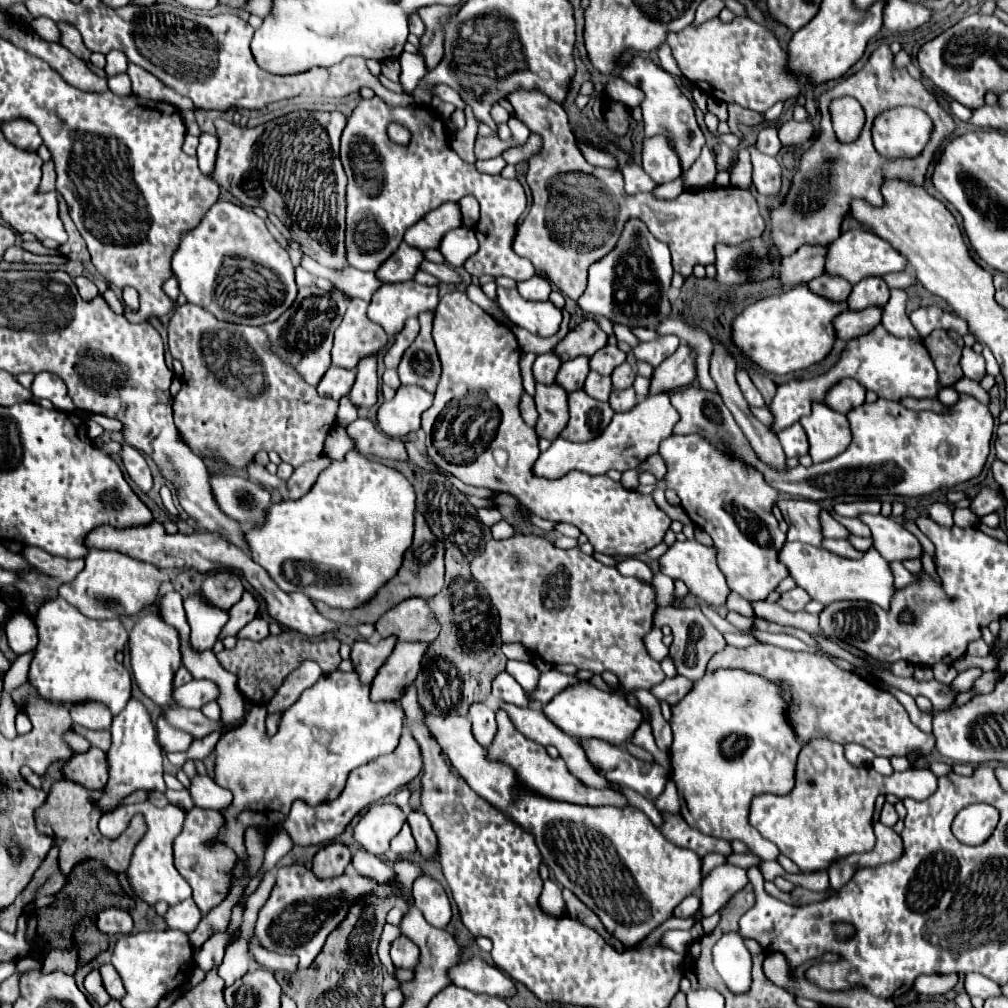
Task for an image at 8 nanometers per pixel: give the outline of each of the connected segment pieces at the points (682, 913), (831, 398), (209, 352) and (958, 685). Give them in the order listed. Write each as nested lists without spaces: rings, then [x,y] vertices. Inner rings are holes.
[[[691,895],[691,897],[687,897],[685,901],[681,901],[679,905],[677,905],[677,909],[675,909],[675,917],[689,917],[689,915],[693,915],[697,909],[701,907],[701,901],[699,901],[699,897],[697,895]]]
[[[843,379],[825,397],[825,405],[843,415],[847,415],[851,409],[863,405],[863,401],[865,401],[865,389],[851,379]]]
[[[185,303],[185,305],[179,305],[173,313],[173,317],[169,319],[169,325],[167,325],[167,335],[169,335],[169,351],[175,359],[179,359],[183,363],[183,379],[181,379],[181,389],[179,393],[175,395],[173,399],[173,419],[175,419],[175,427],[179,431],[179,435],[183,437],[185,445],[189,449],[195,451],[195,455],[199,455],[201,459],[213,459],[213,461],[221,461],[233,469],[245,469],[255,453],[259,451],[275,451],[279,453],[279,457],[289,463],[291,467],[299,467],[307,461],[315,461],[321,457],[321,449],[323,449],[323,441],[329,433],[329,429],[333,427],[335,423],[335,411],[337,411],[337,401],[331,401],[329,397],[319,397],[315,393],[315,387],[307,385],[299,373],[295,373],[295,369],[291,369],[289,365],[283,365],[283,361],[279,361],[279,357],[275,357],[273,353],[269,353],[269,345],[267,345],[267,335],[263,333],[261,327],[247,327],[247,325],[233,325],[233,323],[227,323],[227,321],[219,321],[215,319],[211,313],[207,313],[205,309],[193,305],[193,303]]]
[[[977,667],[959,673],[957,679],[951,683],[951,691],[955,691],[955,693],[965,693],[965,691],[969,691],[969,689],[973,687],[973,683],[979,679],[982,673],[983,671],[977,669]]]

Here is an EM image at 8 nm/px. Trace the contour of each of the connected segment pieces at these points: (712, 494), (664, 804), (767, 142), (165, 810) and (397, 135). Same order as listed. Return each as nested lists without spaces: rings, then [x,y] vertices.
[[[671,435],[663,441],[659,453],[667,463],[665,487],[677,491],[691,521],[711,535],[719,549],[717,565],[727,577],[729,589],[749,601],[765,601],[789,575],[789,569],[779,561],[785,535],[771,513],[777,491],[771,489],[755,469],[747,469],[735,461],[731,453],[703,441],[703,437]]]
[[[669,781],[665,787],[665,793],[655,799],[655,807],[659,811],[669,811],[669,813],[679,813],[679,797],[677,797],[677,789],[675,785]]]
[[[765,127],[761,133],[759,133],[759,139],[755,143],[755,147],[765,153],[765,155],[777,155],[781,151],[781,141],[777,137],[777,129],[775,127]]]
[[[141,801],[141,803],[131,803],[123,805],[111,813],[101,815],[99,819],[99,831],[107,839],[117,839],[131,823],[135,815],[143,815],[147,823],[145,837],[135,845],[131,865],[127,869],[127,881],[131,889],[137,893],[139,899],[143,899],[149,905],[155,905],[155,901],[163,899],[169,905],[175,905],[183,899],[191,897],[191,887],[189,883],[179,875],[179,871],[173,865],[173,853],[171,853],[171,841],[181,833],[183,823],[185,823],[185,809],[177,807],[173,803],[167,803],[167,807],[155,807],[151,801]]]
[[[391,123],[388,126],[387,133],[392,142],[400,145],[407,145],[411,139],[409,130],[398,123]]]

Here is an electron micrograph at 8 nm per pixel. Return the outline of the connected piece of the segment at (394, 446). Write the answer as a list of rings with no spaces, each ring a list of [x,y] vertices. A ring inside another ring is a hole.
[[[359,417],[347,427],[347,435],[353,439],[355,451],[369,457],[381,457],[381,459],[393,459],[393,461],[407,461],[407,451],[405,443],[401,439],[387,437],[379,427],[369,421]]]

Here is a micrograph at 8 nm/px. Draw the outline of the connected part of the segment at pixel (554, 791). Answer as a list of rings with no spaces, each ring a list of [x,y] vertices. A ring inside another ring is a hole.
[[[497,711],[495,715],[497,719],[497,733],[495,739],[489,747],[485,747],[487,751],[487,759],[489,761],[501,761],[505,765],[509,765],[519,781],[519,787],[537,793],[541,797],[553,799],[553,801],[567,801],[567,803],[575,803],[575,805],[591,805],[591,807],[601,807],[601,805],[613,805],[613,807],[623,807],[623,795],[607,791],[607,789],[591,789],[585,787],[583,783],[579,783],[565,767],[565,761],[559,759],[551,759],[549,753],[545,751],[545,747],[523,737],[513,723],[509,721],[507,713]]]

